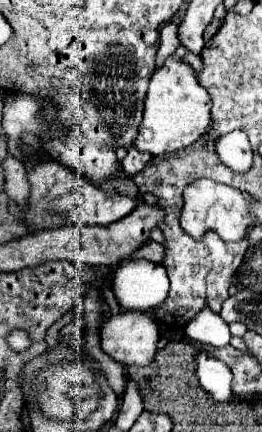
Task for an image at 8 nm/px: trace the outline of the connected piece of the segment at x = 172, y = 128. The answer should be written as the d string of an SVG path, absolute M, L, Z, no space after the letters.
M170 56L166 64L156 70L150 78L148 94L144 100L144 116L140 122L140 130L134 138L134 146L140 152L148 152L152 156L168 154L182 150L194 144L210 124L210 98L208 92L196 80L194 68Z

